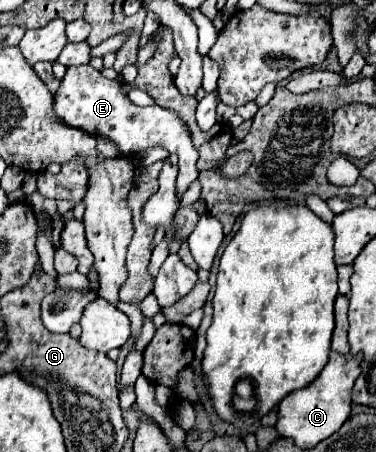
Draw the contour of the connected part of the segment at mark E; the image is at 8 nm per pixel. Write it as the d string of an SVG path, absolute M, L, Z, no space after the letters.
M91 64L67 68L63 82L55 94L55 116L73 128L81 128L93 136L107 138L119 146L119 152L125 156L133 156L141 150L161 146L169 154L179 156L179 182L189 184L197 178L197 150L191 142L191 132L171 108L159 108L159 104L151 104L147 108L137 106L123 92L123 84L119 80L109 80L99 74Z

